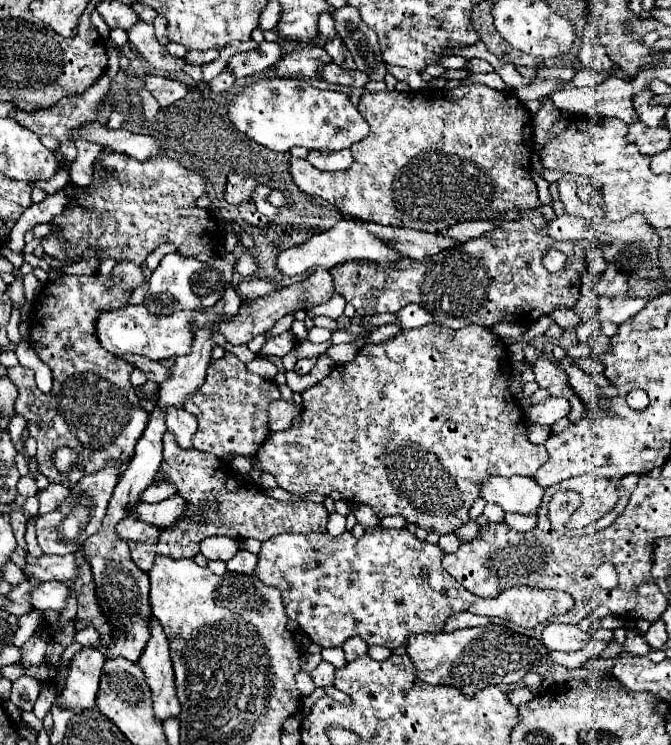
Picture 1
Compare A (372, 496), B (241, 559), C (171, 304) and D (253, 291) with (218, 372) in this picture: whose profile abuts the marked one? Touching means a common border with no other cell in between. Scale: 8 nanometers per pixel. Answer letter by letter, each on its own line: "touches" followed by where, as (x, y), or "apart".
A: touches (261, 443)
B: apart
C: apart
D: apart

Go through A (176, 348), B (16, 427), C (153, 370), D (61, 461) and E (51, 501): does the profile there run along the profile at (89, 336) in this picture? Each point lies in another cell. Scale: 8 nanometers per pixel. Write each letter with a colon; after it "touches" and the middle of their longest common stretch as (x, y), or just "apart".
A: touches (98, 339)
B: touches (24, 419)
C: touches (127, 362)
D: touches (72, 464)
E: touches (60, 483)

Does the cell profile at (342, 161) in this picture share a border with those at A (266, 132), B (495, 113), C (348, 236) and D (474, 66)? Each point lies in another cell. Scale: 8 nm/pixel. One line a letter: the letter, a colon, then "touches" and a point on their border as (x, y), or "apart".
A: touches (330, 150)
B: touches (332, 171)
C: apart
D: apart

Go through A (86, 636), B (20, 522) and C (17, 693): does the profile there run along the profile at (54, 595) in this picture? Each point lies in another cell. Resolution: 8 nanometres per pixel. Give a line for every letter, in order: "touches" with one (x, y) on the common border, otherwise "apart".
A: apart
B: apart
C: apart

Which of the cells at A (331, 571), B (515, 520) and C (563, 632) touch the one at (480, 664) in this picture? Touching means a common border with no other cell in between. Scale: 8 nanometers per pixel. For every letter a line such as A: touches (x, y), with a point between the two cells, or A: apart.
A: touches (421, 633)
B: apart
C: touches (544, 645)

